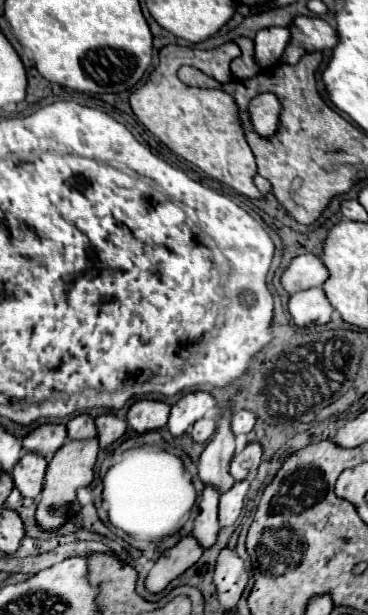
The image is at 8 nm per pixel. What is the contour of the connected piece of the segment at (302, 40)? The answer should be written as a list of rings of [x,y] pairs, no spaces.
[[[296,16],[288,26],[288,32],[290,40],[282,60],[290,64],[296,64],[304,52],[330,50],[332,44],[336,44],[336,32],[332,32],[332,26],[314,16]]]

